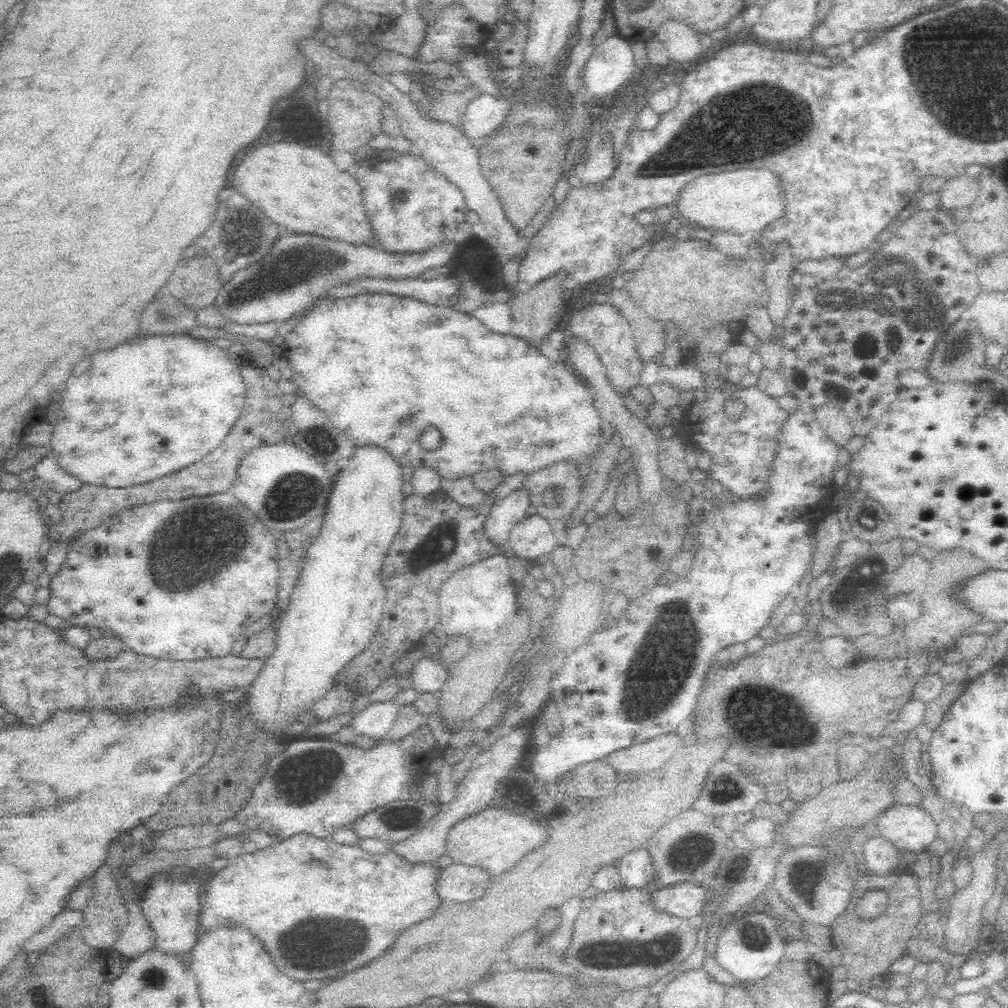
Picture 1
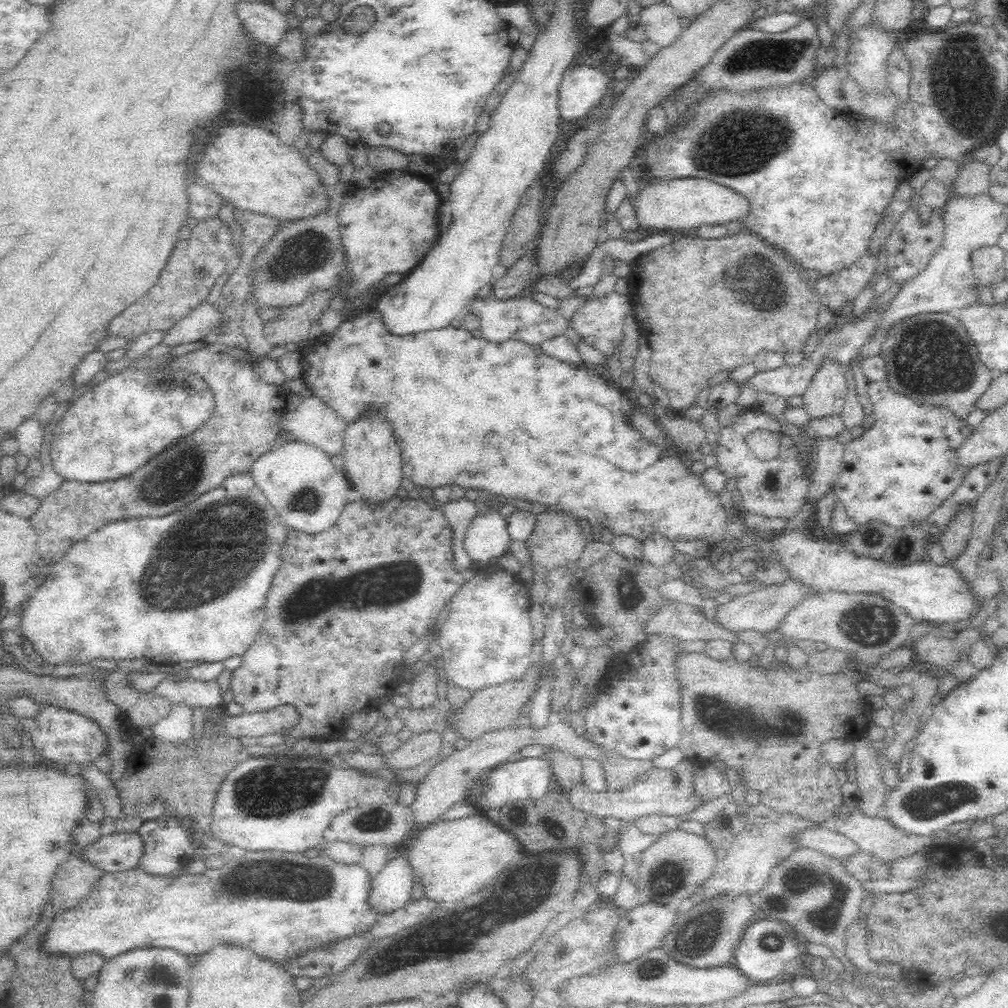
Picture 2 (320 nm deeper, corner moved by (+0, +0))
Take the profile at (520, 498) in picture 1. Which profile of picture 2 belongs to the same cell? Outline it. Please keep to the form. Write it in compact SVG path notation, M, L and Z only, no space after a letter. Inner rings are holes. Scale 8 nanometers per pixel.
M490 509L474 517L466 531L463 545L472 562L483 566L490 564L490 560L498 562L499 558L508 555L509 546L513 541L506 518L498 509Z

